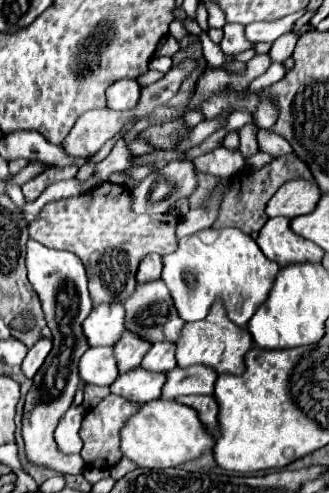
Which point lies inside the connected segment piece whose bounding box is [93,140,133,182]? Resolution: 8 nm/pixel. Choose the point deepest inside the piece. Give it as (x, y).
(120, 158)

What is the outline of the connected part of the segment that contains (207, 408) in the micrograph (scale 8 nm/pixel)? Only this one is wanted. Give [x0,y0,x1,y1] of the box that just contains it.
[175,396,219,430]

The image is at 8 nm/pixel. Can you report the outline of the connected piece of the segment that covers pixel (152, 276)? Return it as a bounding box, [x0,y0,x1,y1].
[137,254,163,284]

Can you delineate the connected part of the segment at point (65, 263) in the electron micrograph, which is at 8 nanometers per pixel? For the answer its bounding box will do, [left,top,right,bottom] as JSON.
[23,240,91,474]

